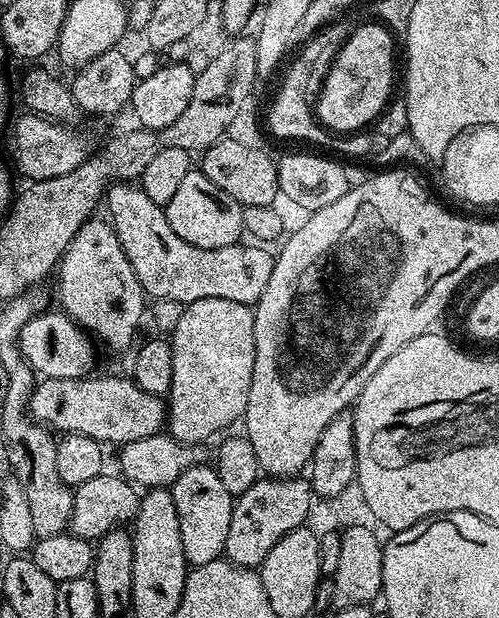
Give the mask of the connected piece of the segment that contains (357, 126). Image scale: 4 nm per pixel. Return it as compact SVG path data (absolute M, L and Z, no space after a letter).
M375 20L357 27L344 39L321 86L315 113L325 128L337 134L356 133L379 117L392 97L395 50L392 31Z

